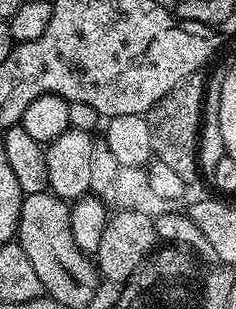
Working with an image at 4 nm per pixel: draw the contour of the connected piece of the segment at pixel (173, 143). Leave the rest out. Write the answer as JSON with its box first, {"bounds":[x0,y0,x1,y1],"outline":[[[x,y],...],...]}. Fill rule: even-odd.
{"bounds":[145,69,207,199],"outline":[[[203,69],[185,75],[145,114],[152,156],[161,163],[167,164],[180,176],[184,194],[191,199],[202,196],[205,189],[204,178],[198,167],[198,138],[199,127],[202,124],[203,97],[207,78]]]}

